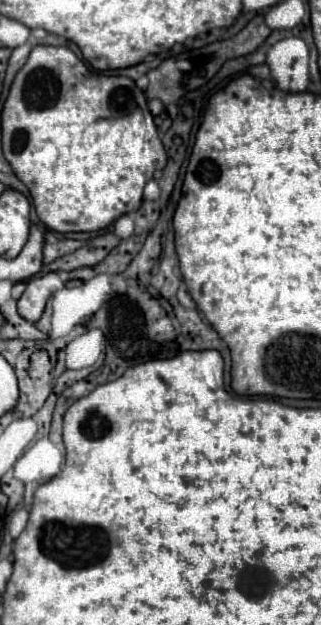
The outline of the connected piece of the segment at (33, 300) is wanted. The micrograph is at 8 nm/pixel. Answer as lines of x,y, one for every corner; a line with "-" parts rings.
46,273
42,277
30,279
26,285
26,291
18,299
18,313
24,319
36,323
44,313
46,301
60,287
64,287
64,279
58,273

